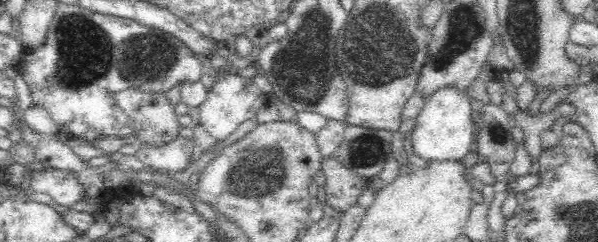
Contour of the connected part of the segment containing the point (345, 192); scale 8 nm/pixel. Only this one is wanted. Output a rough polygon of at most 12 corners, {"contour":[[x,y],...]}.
{"contour":[[322,161],[324,204],[339,212],[357,203],[372,182],[335,161]]}

